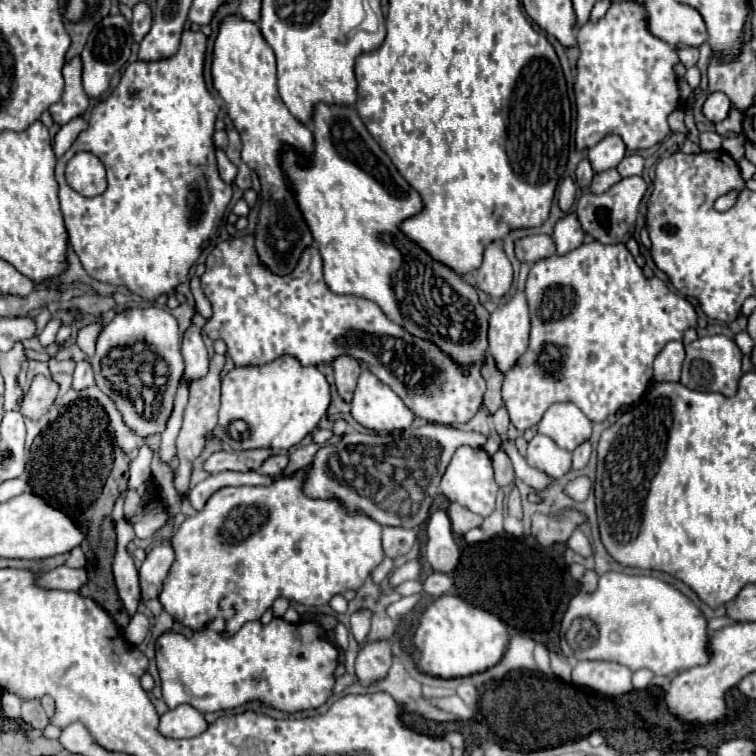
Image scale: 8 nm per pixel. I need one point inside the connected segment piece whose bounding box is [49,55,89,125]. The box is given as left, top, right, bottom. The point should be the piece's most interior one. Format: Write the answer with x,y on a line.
74,102

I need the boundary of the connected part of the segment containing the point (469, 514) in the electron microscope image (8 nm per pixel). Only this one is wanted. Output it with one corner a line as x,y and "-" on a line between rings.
451,503
449,505
449,519
453,525
453,531
463,535
473,527
479,527
483,523
483,517
475,515
473,511
467,511
467,507
459,505
459,503

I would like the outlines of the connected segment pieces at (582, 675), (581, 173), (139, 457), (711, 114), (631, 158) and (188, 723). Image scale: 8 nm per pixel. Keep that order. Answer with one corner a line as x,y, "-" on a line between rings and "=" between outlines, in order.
579,661
573,669
573,683
591,687
603,695
625,695
633,689
631,671
619,663
609,661
=
583,159
579,165
577,165
577,171
575,171
575,181
577,181
577,185
581,187
581,189
587,189
589,185
591,185
591,179
593,179
593,169
591,169
591,165
589,165
589,161
587,159
=
145,445
139,449
139,453
131,459
131,479
129,479
129,487
137,487
143,481
147,481
147,477
151,475
151,461
153,461
155,451
=
711,93
707,97
707,101
703,103
703,115
711,121
711,123
719,123
727,117
731,109
731,101
725,93
=
627,155
619,165
617,171
621,177
633,177
633,175
641,175
643,171
643,157
639,155
=
179,705
177,709
167,711
165,715
161,715
161,723
159,723
159,731
173,739
197,737
207,727
209,723
205,721
203,713
195,711
195,707
191,705

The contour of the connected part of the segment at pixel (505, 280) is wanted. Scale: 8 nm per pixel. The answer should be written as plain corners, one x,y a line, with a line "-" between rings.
491,243
483,253
483,265
477,271
477,289
487,293
489,297
503,297
511,289
513,269
509,259
505,257
501,245

